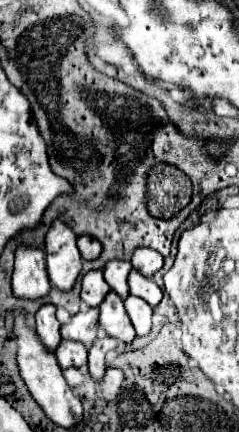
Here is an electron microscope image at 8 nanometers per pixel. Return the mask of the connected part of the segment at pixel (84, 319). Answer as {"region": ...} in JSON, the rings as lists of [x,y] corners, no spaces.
{"region":[[[98,308],[80,310],[68,324],[60,328],[60,334],[64,340],[76,340],[90,348],[98,334]]]}

